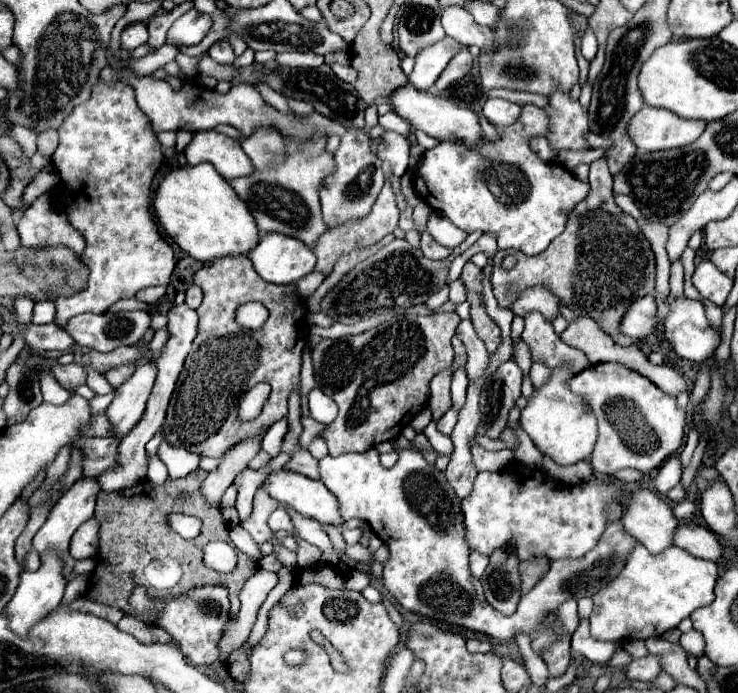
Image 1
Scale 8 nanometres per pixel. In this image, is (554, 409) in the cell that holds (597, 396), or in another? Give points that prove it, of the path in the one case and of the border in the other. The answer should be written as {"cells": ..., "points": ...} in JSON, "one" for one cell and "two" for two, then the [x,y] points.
{"cells":"two","points":[[577,373],[574,379],[569,381],[570,388],[572,392],[586,397],[588,404],[591,406],[591,411],[597,418],[598,439],[590,460]]}

